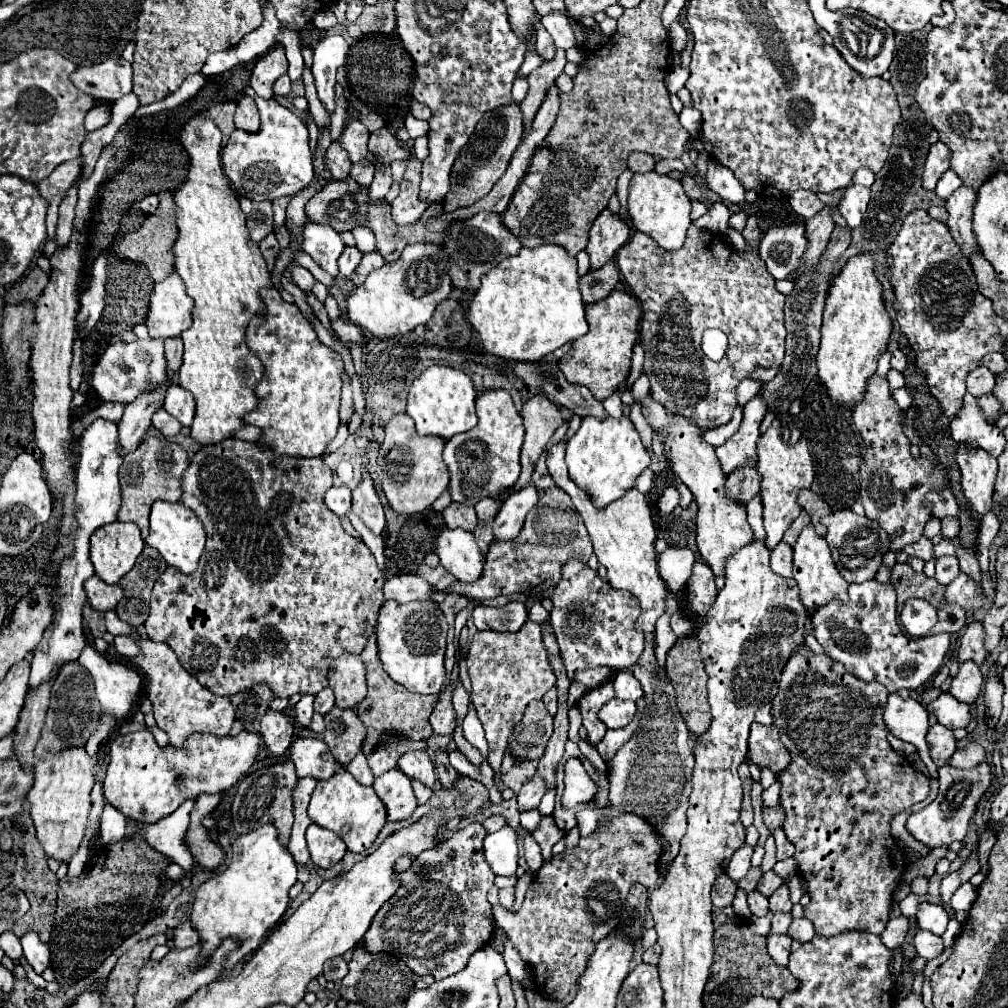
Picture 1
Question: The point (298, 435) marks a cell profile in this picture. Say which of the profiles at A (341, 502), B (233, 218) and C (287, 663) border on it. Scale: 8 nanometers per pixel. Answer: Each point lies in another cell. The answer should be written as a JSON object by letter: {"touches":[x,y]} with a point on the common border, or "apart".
{"A":"apart","B":{"touches":[256,353]},"C":{"touches":[286,455]}}

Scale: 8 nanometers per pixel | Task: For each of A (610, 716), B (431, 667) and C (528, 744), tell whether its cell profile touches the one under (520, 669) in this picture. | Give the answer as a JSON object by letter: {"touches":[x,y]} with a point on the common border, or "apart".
{"A":"apart","B":"apart","C":{"touches":[521,719]}}

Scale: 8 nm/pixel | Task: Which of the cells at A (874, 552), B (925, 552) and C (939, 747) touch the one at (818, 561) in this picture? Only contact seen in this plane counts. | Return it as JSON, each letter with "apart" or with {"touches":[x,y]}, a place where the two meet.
{"A":{"touches":[834,561]},"B":"apart","C":"apart"}

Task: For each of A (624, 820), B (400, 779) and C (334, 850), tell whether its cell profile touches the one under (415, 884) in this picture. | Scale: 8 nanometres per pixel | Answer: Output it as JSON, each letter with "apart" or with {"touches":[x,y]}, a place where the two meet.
{"A":{"touches":[493,917]},"B":"apart","C":"apart"}

